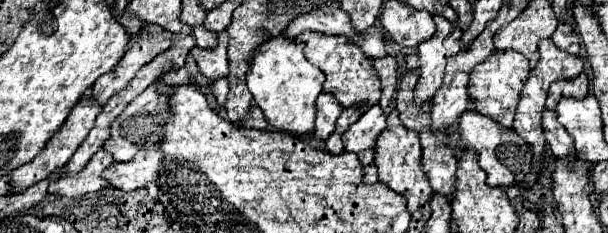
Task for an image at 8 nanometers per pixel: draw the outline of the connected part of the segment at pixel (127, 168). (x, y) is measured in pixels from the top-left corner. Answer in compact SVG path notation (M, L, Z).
M159 148L139 150L133 160L129 162L113 162L105 172L103 178L109 182L111 188L119 188L123 192L143 188L145 184L157 180L163 168L163 152Z

